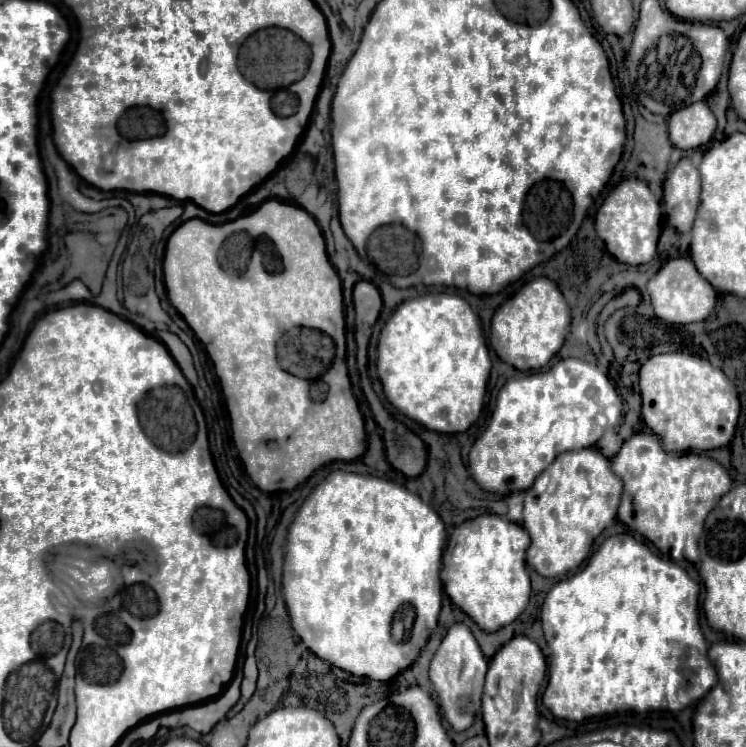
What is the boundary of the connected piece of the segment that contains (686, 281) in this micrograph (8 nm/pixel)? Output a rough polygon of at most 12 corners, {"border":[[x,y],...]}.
{"border":[[687,257],[649,279],[655,315],[667,323],[703,321],[717,291]]}

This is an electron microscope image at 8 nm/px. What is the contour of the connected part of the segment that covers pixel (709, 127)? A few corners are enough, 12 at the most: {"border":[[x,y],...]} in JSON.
{"border":[[705,101],[669,117],[669,139],[683,151],[709,143],[715,115]]}

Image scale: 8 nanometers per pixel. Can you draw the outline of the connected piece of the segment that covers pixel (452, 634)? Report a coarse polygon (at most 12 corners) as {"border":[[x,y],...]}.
{"border":[[455,623],[429,679],[455,731],[481,709],[487,659]]}

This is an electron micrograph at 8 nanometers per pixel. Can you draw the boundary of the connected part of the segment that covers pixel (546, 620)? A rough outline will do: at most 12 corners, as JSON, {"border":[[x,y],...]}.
{"border":[[613,535],[541,607],[543,705],[681,711],[717,685],[699,585]]}

